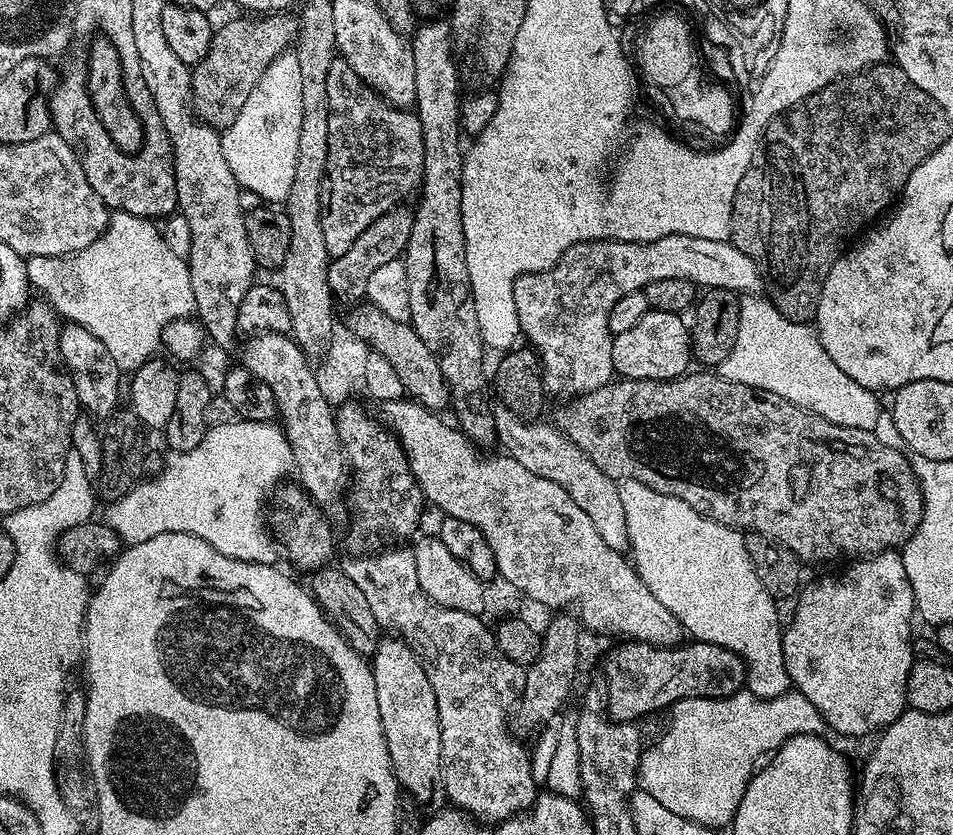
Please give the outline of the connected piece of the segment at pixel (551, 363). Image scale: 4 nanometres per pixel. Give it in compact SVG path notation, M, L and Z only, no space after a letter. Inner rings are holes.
M674 234L646 244L631 244L625 240L591 240L585 244L570 246L570 250L563 252L558 262L545 272L531 272L519 276L512 287L514 310L518 314L522 336L529 340L525 341L540 358L547 395L575 398L598 390L613 379L613 335L608 328L608 318L618 298L643 292L651 283L663 279L685 279L700 290L732 288L732 256L734 257L734 249L731 239L711 240Z

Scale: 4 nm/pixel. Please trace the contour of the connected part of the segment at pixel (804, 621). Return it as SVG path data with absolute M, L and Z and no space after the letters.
M899 551L879 552L871 558L849 563L845 568L848 568L845 572L828 576L799 593L800 605L782 632L784 665L792 679L792 688L814 702L829 729L844 736L880 734L891 729L888 727L906 712L908 675L914 663L911 640L916 603L910 578L906 576L904 557Z

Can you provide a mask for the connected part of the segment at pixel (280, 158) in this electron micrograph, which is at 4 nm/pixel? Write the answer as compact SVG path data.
M295 51L283 52L260 81L231 132L219 133L222 154L232 172L294 172L296 128L302 127L302 75Z

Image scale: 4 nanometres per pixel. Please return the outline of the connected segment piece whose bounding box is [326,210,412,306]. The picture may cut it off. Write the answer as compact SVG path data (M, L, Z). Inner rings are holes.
M393 210L384 216L379 216L354 241L354 246L346 250L346 254L335 257L328 265L326 285L328 292L340 304L355 305L363 301L366 296L366 282L370 282L370 274L378 270L378 266L386 266L386 262L394 262L404 255L404 248L410 242L412 229L412 212Z

